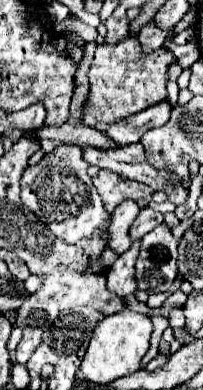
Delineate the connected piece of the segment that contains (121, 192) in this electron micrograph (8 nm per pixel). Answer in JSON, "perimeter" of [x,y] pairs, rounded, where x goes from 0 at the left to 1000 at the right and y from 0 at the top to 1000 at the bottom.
{"perimeter":[[[498,436],[478,451],[458,451],[458,477],[507,503],[507,523],[537,549],[616,508],[685,518],[685,513],[724,513],[754,497],[754,487],[724,482],[704,467],[596,456],[586,446],[557,446],[547,436]]]}

